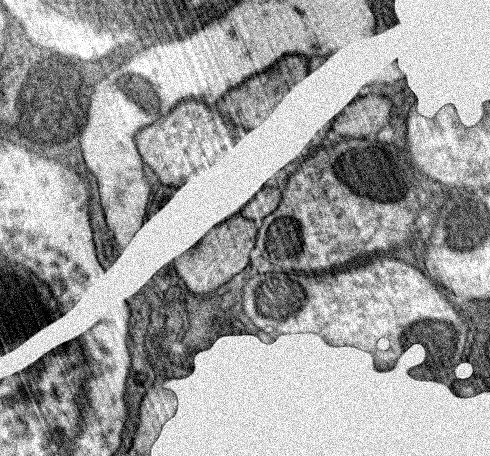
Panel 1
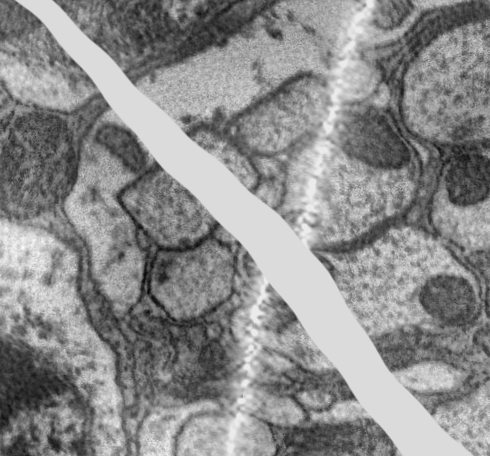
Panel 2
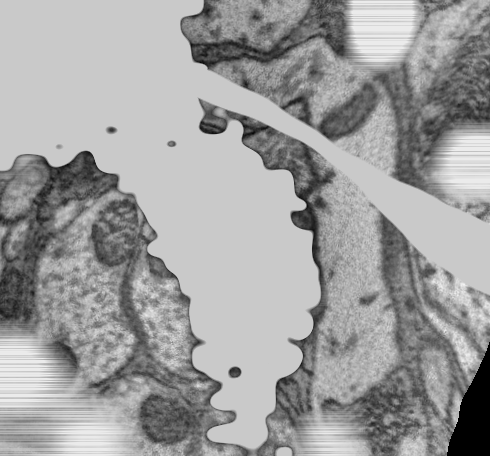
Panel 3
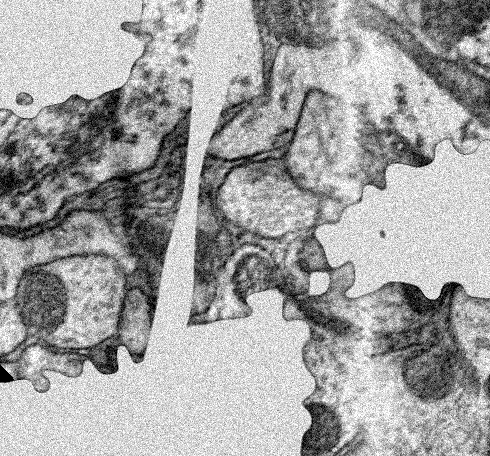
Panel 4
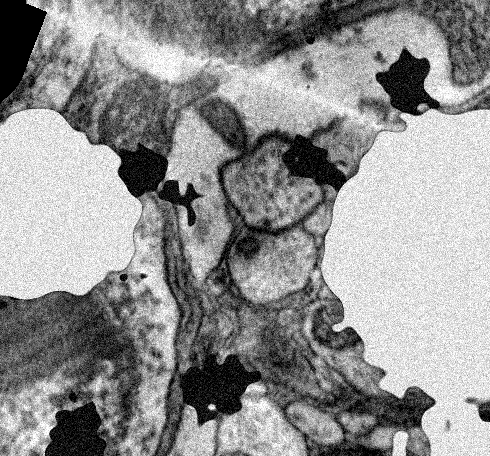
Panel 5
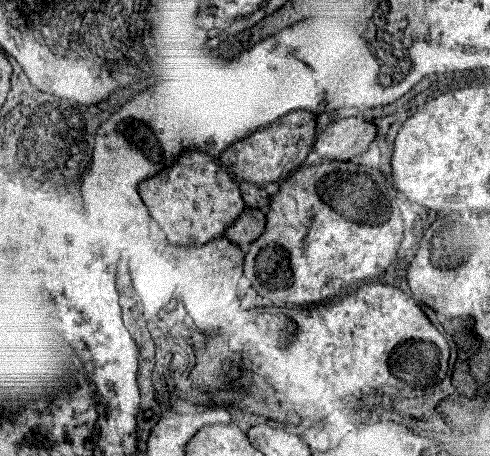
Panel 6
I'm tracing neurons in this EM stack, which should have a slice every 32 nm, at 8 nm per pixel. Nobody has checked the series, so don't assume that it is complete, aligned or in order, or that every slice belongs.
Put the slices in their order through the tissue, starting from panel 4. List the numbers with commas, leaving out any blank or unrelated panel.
4, 3, 2, 6, 1, 5

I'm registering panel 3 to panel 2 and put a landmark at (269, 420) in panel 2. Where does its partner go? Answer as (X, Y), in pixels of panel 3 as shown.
(12, 182)

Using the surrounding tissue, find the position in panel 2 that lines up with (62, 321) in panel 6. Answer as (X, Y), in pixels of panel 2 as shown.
(30, 335)

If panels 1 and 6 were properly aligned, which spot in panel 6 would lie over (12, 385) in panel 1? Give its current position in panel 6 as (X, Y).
(25, 430)

